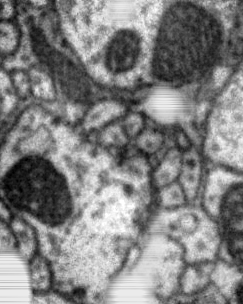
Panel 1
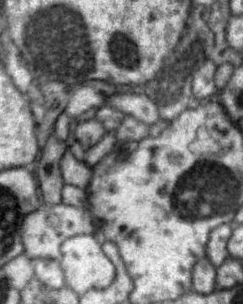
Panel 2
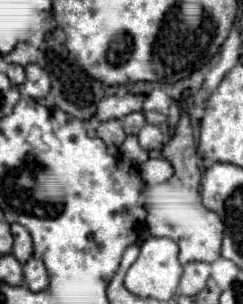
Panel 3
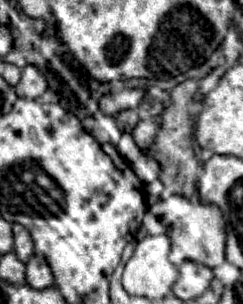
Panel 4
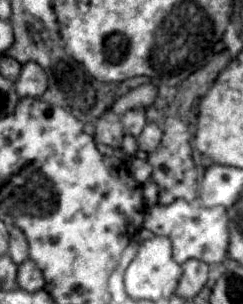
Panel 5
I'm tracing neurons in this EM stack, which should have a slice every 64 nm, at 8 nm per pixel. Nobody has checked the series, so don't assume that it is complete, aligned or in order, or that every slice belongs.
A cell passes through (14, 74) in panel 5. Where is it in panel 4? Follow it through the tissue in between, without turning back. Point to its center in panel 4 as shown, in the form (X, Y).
(12, 75)

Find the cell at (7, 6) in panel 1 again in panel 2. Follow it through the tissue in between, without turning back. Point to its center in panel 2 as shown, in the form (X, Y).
(242, 2)

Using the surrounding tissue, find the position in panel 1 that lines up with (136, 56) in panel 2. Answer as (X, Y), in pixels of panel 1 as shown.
(108, 57)

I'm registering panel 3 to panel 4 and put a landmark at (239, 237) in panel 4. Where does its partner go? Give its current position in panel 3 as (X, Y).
(238, 237)

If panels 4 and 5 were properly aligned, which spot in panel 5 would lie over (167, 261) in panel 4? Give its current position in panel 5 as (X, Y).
(173, 261)

